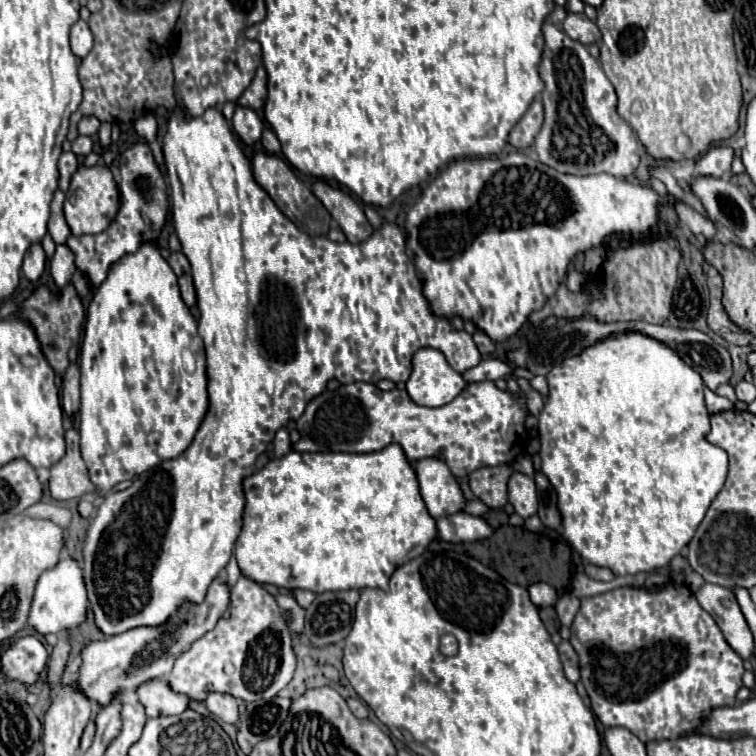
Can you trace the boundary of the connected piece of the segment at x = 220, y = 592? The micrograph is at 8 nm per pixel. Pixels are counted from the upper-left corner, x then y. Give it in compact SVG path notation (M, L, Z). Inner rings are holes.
M216 579L210 585L206 599L200 605L192 605L192 603L182 605L166 625L138 627L122 635L88 643L80 653L80 665L74 673L70 673L68 683L74 685L92 703L110 705L114 697L138 689L142 681L152 681L154 677L166 677L172 671L174 659L182 655L198 637L214 629L216 621L224 615L228 605L230 605L230 589L224 581Z

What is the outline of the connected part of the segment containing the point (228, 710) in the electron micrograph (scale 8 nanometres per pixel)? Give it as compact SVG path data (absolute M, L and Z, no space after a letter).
M210 693L206 699L206 707L212 715L222 719L224 723L238 723L238 701L232 695L224 693Z

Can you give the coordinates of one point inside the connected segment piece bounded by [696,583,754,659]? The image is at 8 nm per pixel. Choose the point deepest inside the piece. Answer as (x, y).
(721, 603)

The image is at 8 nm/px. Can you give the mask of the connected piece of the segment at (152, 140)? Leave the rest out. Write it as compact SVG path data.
M142 115L142 117L138 117L134 121L134 127L136 127L136 133L148 141L148 145L150 145L156 161L160 163L161 171L165 171L162 145L156 141L156 119L154 119L154 115Z

